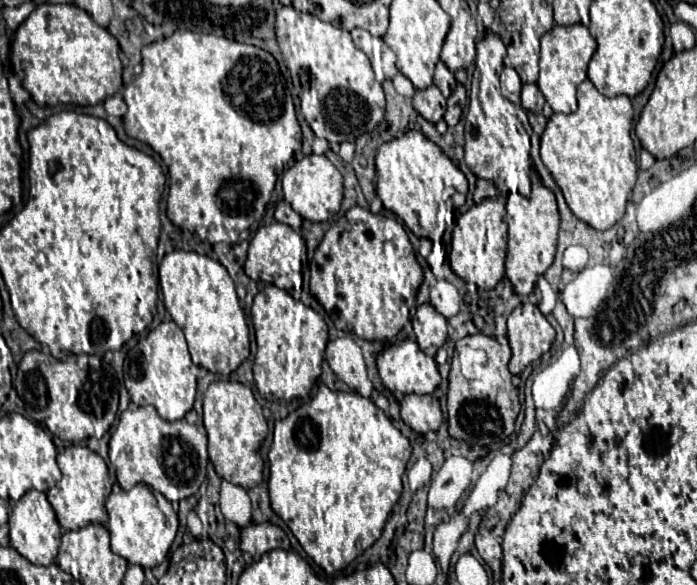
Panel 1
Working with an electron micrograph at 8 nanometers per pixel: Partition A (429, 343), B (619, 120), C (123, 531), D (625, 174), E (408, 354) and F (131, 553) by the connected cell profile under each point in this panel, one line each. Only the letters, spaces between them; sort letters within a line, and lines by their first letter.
A
B D
C F
E

